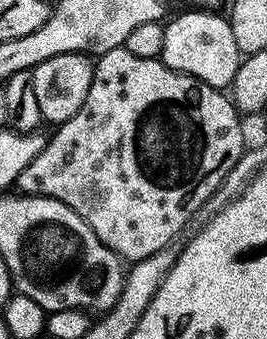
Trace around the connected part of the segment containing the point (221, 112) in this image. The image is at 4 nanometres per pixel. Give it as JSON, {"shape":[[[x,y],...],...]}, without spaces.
{"shape":[[[126,46],[109,50],[98,57],[93,65],[92,85],[89,86],[84,104],[72,117],[54,129],[55,133],[52,134],[51,140],[49,136],[44,143],[41,154],[37,154],[37,158],[33,158],[33,162],[29,162],[25,170],[21,170],[17,188],[23,194],[48,196],[65,202],[65,206],[76,212],[87,223],[89,230],[93,230],[93,234],[97,234],[97,238],[101,238],[101,242],[109,246],[109,250],[116,252],[123,261],[144,260],[157,254],[162,248],[170,248],[176,243],[175,239],[182,234],[183,227],[199,211],[204,211],[207,199],[219,189],[225,174],[229,174],[229,170],[233,170],[233,166],[237,166],[237,162],[243,157],[245,143],[243,144],[243,124],[239,121],[241,113],[226,91],[209,86],[184,72],[173,70],[165,66],[162,59],[137,58],[137,54],[130,52]]]}

